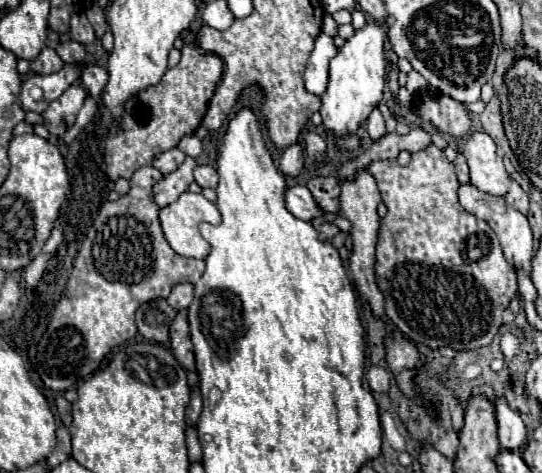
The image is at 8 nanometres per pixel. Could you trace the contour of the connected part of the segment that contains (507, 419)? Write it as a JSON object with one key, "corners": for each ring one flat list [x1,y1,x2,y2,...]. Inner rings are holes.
{"corners":[[504,398,494,400,496,406,496,418,498,418,498,438,500,446,504,450,520,452,524,440,526,440,526,428,522,418,508,406]]}

